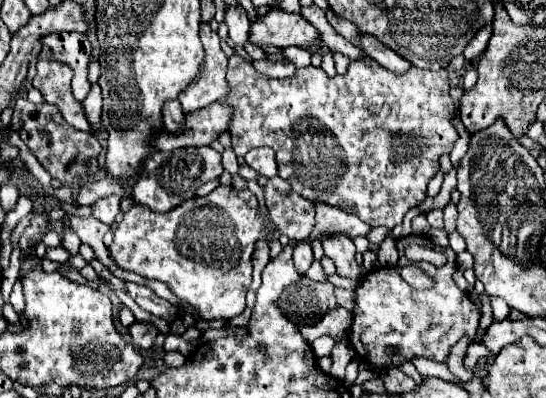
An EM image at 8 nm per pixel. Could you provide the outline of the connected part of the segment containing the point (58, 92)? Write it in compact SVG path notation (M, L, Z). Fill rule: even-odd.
M37 61L37 75L33 79L33 87L39 89L47 103L57 105L69 125L75 129L91 131L87 117L83 113L83 107L79 101L75 101L71 93L71 79L73 69L63 63L53 61Z

